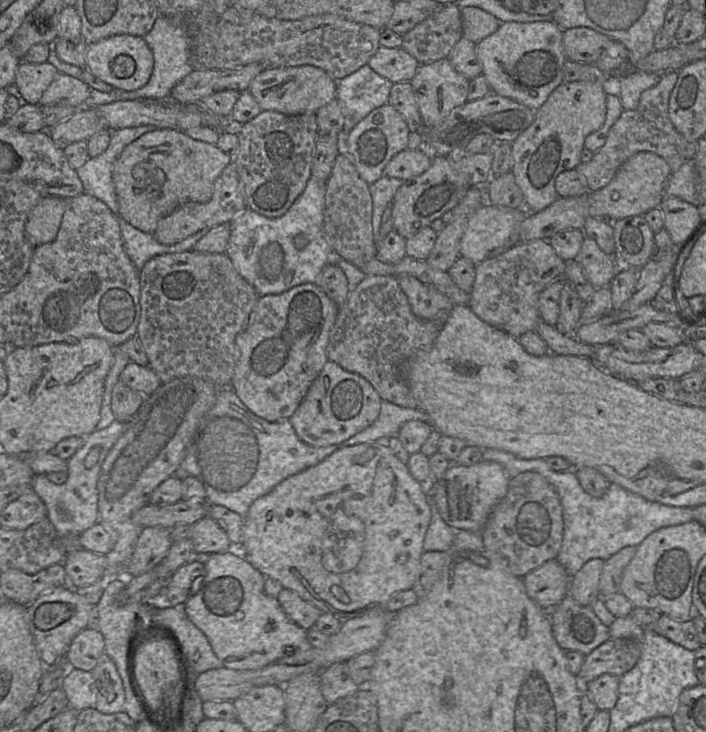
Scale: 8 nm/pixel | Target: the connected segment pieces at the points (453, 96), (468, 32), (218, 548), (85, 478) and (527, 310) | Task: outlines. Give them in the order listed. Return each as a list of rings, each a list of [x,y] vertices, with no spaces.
[[[448,58],[427,64],[420,64],[415,76],[410,82],[423,123],[426,126],[439,124],[454,108],[468,101],[469,81],[469,79],[453,67]]]
[[[479,7],[461,9],[463,36],[475,44],[498,30],[502,21]]]
[[[209,515],[192,525],[190,540],[198,557],[207,557],[233,549],[224,529]]]
[[[115,419],[106,428],[94,430],[84,437],[82,446],[67,460],[68,478],[63,484],[54,484],[43,474],[34,475],[31,487],[45,504],[47,517],[59,537],[79,536],[99,522],[97,480],[101,466],[128,425]]]
[[[551,238],[519,243],[477,264],[469,306],[485,322],[520,338],[524,333],[536,330],[541,320],[539,295],[550,284],[564,279],[566,263],[556,253]]]

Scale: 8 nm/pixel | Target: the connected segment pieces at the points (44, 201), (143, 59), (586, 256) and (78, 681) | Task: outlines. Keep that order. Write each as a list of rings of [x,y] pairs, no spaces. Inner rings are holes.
[[[43,196],[31,210],[25,224],[25,234],[34,247],[55,239],[66,204],[67,199],[58,196]]]
[[[127,34],[88,44],[85,57],[88,71],[117,90],[132,91],[144,87],[154,68],[154,56],[144,38]]]
[[[586,237],[577,260],[583,265],[591,284],[597,289],[609,286],[622,269],[616,254],[604,252],[593,238]]]
[[[72,668],[70,673],[62,678],[61,685],[69,700],[69,707],[77,712],[94,708],[96,694],[92,672]]]

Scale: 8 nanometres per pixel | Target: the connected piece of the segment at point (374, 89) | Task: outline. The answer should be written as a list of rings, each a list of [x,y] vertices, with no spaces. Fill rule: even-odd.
[[[368,63],[357,71],[336,82],[337,99],[345,117],[343,130],[338,134],[340,144],[342,149],[344,149],[345,143],[352,129],[371,111],[389,103],[390,91],[394,83],[376,73]]]

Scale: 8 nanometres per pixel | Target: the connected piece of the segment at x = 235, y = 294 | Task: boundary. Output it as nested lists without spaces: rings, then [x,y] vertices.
[[[186,251],[182,253],[168,253],[152,257],[140,271],[140,306],[141,316],[138,324],[137,337],[143,346],[148,359],[149,367],[159,376],[162,383],[168,383],[175,378],[195,376],[210,381],[220,387],[231,386],[236,367],[236,336],[241,331],[245,321],[256,305],[260,295],[236,270],[226,253],[201,253]]]

